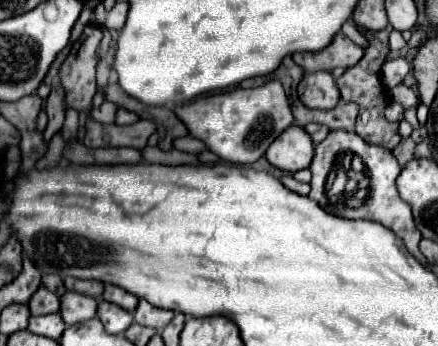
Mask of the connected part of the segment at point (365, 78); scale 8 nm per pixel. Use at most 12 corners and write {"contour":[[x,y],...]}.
{"contour":[[387,26],[365,32],[365,56],[337,86],[359,104],[355,132],[393,150],[399,124],[385,120],[389,102],[379,78],[389,54]]}

